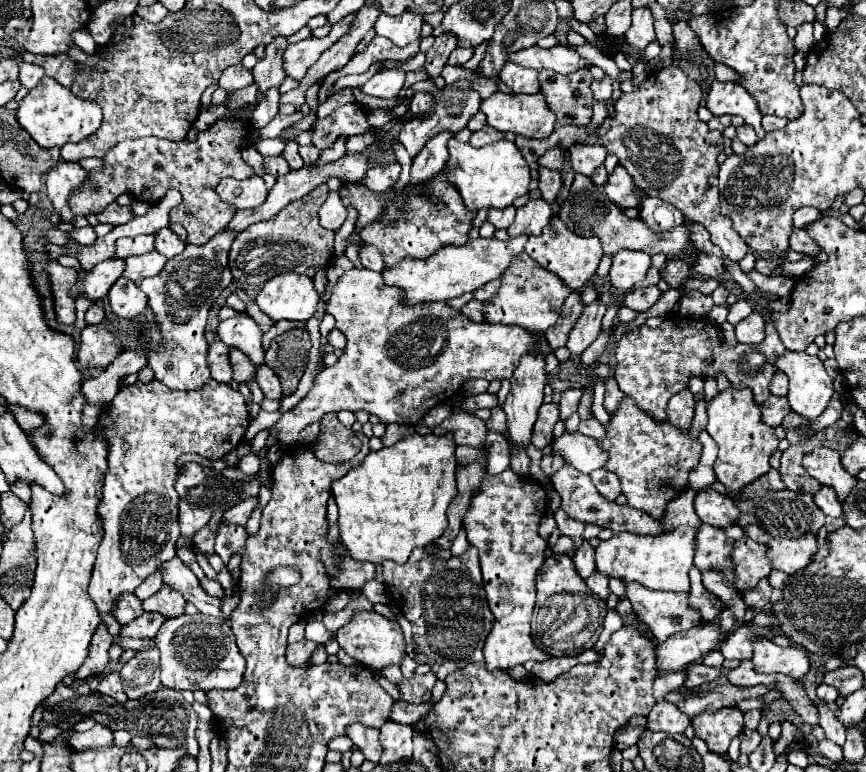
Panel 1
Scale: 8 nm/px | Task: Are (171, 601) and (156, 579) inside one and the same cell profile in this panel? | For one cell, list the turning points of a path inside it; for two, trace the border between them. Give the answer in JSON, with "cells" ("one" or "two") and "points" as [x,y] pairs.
{"cells":"two","points":[[142,601],[147,600],[150,596],[154,596],[163,585]]}

